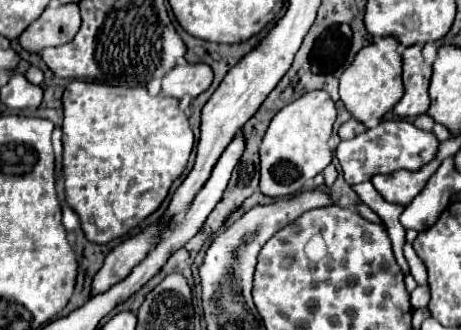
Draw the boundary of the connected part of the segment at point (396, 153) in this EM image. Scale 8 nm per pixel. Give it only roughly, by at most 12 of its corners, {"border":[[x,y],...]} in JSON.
{"border":[[380,121],[342,141],[348,185],[378,173],[418,171],[436,159],[438,137],[414,123]]}

